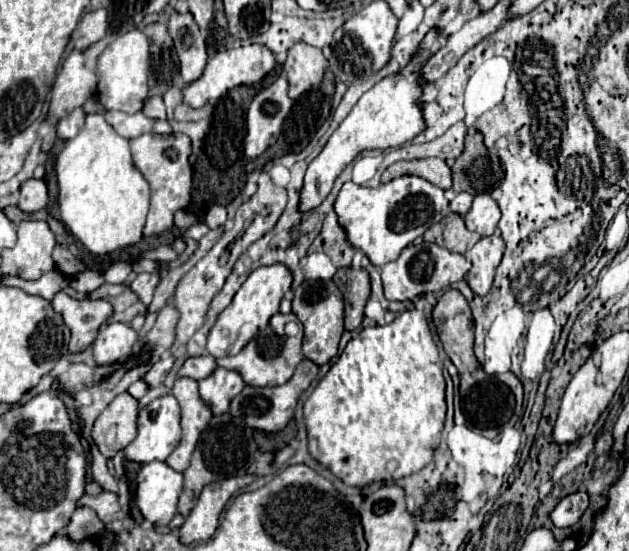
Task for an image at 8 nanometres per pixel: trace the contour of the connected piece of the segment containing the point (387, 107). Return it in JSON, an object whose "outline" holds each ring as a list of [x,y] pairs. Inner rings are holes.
{"outline":[[[432,28],[424,40],[420,42],[414,60],[414,70],[410,74],[404,74],[402,70],[396,74],[386,76],[378,84],[374,84],[352,108],[352,112],[346,116],[346,120],[336,128],[336,132],[330,136],[324,150],[310,162],[306,176],[304,176],[304,190],[300,200],[300,210],[312,210],[322,204],[322,200],[332,190],[332,184],[336,176],[364,150],[386,150],[386,148],[398,148],[406,142],[410,142],[414,136],[418,136],[422,130],[426,130],[426,122],[420,108],[420,96],[424,92],[424,82],[420,80],[420,70],[428,62],[428,58],[438,50],[438,46],[444,42],[444,36],[440,30]]]}

